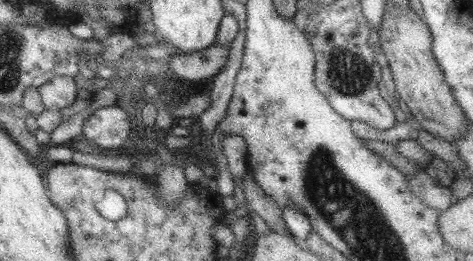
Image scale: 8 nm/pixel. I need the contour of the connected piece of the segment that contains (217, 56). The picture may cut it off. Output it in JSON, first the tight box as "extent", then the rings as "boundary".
{"extent":[165,45,229,81],"boundary":[[[212,45],[190,53],[179,53],[165,64],[173,75],[173,81],[211,80],[225,64],[228,50],[229,45]]]}

